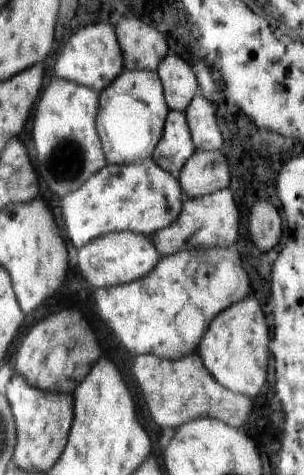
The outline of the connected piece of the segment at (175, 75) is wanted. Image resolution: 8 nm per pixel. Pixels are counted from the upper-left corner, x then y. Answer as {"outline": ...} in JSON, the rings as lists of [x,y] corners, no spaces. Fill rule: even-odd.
{"outline":[[[169,52],[160,62],[156,73],[162,82],[168,108],[185,112],[199,88],[191,66],[178,55]]]}

